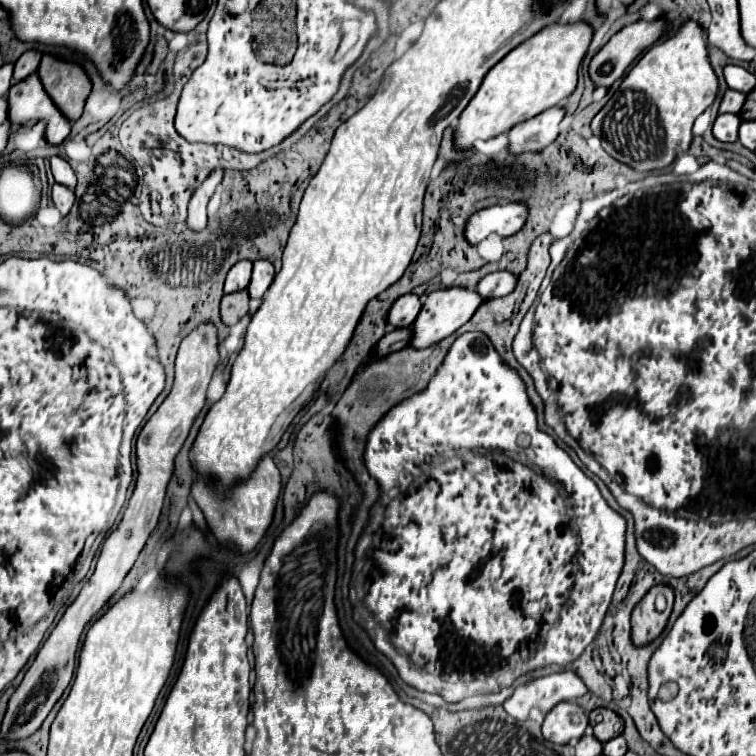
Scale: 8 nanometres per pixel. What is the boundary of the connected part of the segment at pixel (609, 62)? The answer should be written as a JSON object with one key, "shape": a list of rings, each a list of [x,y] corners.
{"shape":[[[655,19],[655,21],[635,21],[627,27],[623,27],[619,33],[615,33],[609,43],[593,57],[591,65],[589,65],[589,75],[593,79],[593,83],[597,87],[611,87],[619,77],[623,77],[623,73],[627,71],[627,67],[645,51],[649,49],[667,29],[671,29],[671,25],[665,19]]]}

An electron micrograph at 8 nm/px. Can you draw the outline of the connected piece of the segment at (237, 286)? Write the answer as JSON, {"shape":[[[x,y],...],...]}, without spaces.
{"shape":[[[239,261],[231,267],[227,279],[225,279],[225,293],[233,293],[233,291],[241,291],[247,289],[249,279],[251,279],[251,261]]]}

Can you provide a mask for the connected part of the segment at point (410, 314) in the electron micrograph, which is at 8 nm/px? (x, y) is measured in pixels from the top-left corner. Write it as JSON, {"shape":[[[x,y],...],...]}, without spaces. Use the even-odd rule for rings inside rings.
{"shape":[[[407,293],[395,301],[395,305],[389,311],[389,325],[395,329],[399,327],[411,327],[411,323],[417,319],[421,311],[421,299],[415,293]]]}

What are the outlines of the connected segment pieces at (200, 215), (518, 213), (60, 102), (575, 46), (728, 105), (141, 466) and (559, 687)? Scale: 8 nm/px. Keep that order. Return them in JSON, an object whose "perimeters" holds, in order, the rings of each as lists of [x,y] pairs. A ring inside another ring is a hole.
{"perimeters":[[[[215,169],[193,193],[189,201],[189,217],[187,217],[187,223],[191,223],[193,229],[197,229],[193,223],[207,223],[207,203],[215,193],[215,187],[221,183],[221,179],[223,179],[223,169]]],[[[503,203],[477,211],[465,225],[465,239],[469,245],[479,245],[491,233],[499,237],[515,235],[527,219],[527,207],[521,203]]],[[[43,55],[39,65],[39,77],[45,91],[63,111],[63,115],[69,121],[77,121],[93,87],[85,69],[77,63],[61,61],[53,55]]],[[[585,21],[553,23],[551,27],[539,31],[539,35],[533,35],[531,39],[527,39],[527,43],[521,43],[519,47],[515,47],[515,51],[511,51],[511,55],[507,55],[507,59],[501,59],[489,71],[489,75],[487,75],[487,79],[483,79],[477,95],[467,105],[467,111],[461,113],[459,127],[455,133],[455,147],[457,149],[471,149],[477,139],[485,139],[485,141],[493,139],[493,137],[509,131],[517,123],[527,121],[527,119],[539,115],[541,111],[547,111],[549,107],[559,105],[577,87],[579,65],[581,65],[581,61],[589,49],[591,39],[593,39],[593,27]]],[[[727,89],[723,101],[721,101],[721,107],[719,107],[719,113],[739,113],[743,103],[745,103],[745,93],[739,93],[739,91],[733,91],[733,89]]],[[[203,323],[197,329],[193,329],[179,347],[177,361],[175,361],[175,383],[163,405],[155,411],[155,415],[145,423],[137,437],[137,485],[135,491],[129,499],[129,505],[123,513],[121,523],[117,529],[105,539],[103,549],[97,559],[97,567],[89,581],[83,585],[81,593],[77,599],[67,607],[43,647],[39,649],[33,665],[27,669],[23,683],[17,687],[17,691],[9,699],[9,707],[1,725],[1,735],[17,741],[23,737],[33,735],[57,699],[63,695],[67,689],[73,669],[75,669],[75,655],[77,655],[77,645],[81,639],[81,633],[85,631],[87,623],[107,605],[107,601],[115,595],[115,591],[121,587],[125,575],[137,561],[147,537],[151,535],[153,527],[157,525],[161,507],[163,507],[163,497],[167,483],[173,473],[173,459],[183,447],[189,429],[195,421],[195,417],[201,413],[205,405],[205,395],[207,395],[207,385],[211,381],[213,371],[219,365],[219,349],[217,349],[217,327],[213,323]]],[[[571,669],[537,677],[513,689],[511,697],[503,703],[505,711],[515,719],[527,719],[531,707],[539,707],[543,713],[551,711],[559,701],[571,701],[587,693],[585,683]]]]}

